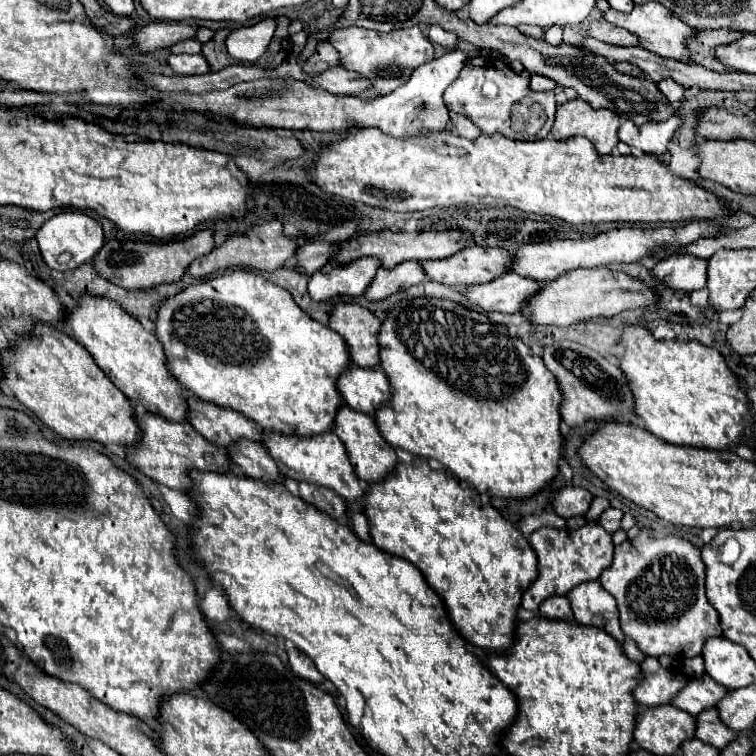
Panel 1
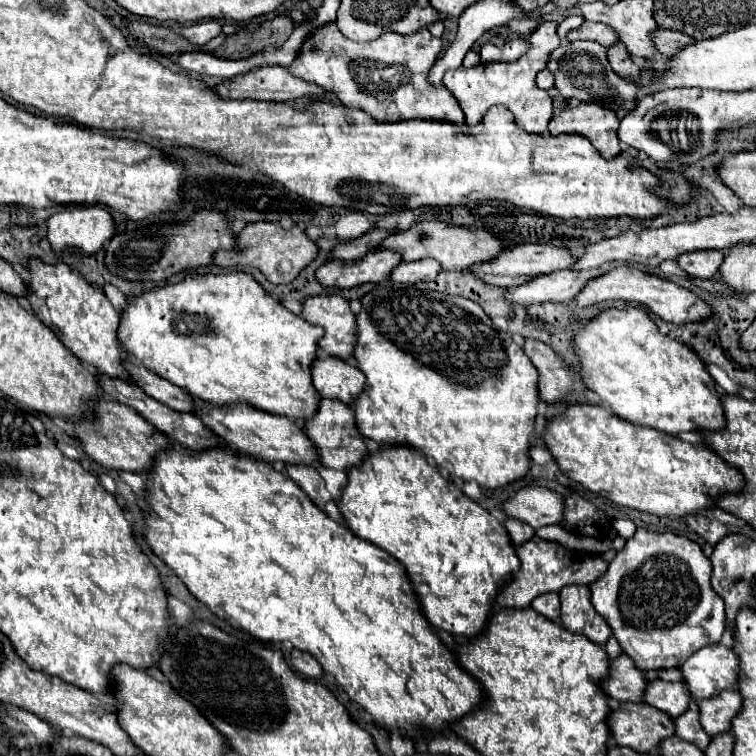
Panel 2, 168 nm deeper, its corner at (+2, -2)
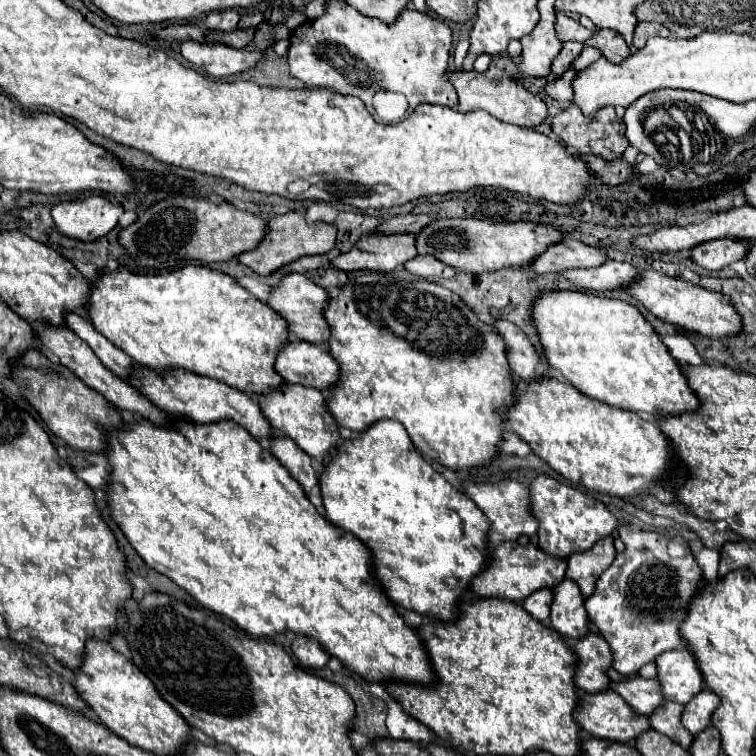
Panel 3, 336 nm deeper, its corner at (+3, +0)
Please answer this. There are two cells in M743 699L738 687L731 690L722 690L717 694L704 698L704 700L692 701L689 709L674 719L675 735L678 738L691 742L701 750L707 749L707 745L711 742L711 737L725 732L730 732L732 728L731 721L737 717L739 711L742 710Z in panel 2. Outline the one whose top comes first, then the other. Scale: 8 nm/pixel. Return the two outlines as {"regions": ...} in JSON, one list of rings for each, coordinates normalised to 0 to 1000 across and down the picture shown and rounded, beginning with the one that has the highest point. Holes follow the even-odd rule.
{"regions":[[[[976,909],[931,923],[923,930],[927,960],[942,975],[966,968],[967,954],[975,948],[981,934],[981,918]]],[[[915,927],[911,938],[892,951],[893,972],[897,976],[914,981],[927,992],[935,991],[935,985],[940,981],[940,975],[927,960],[926,939],[923,929]]]]}

